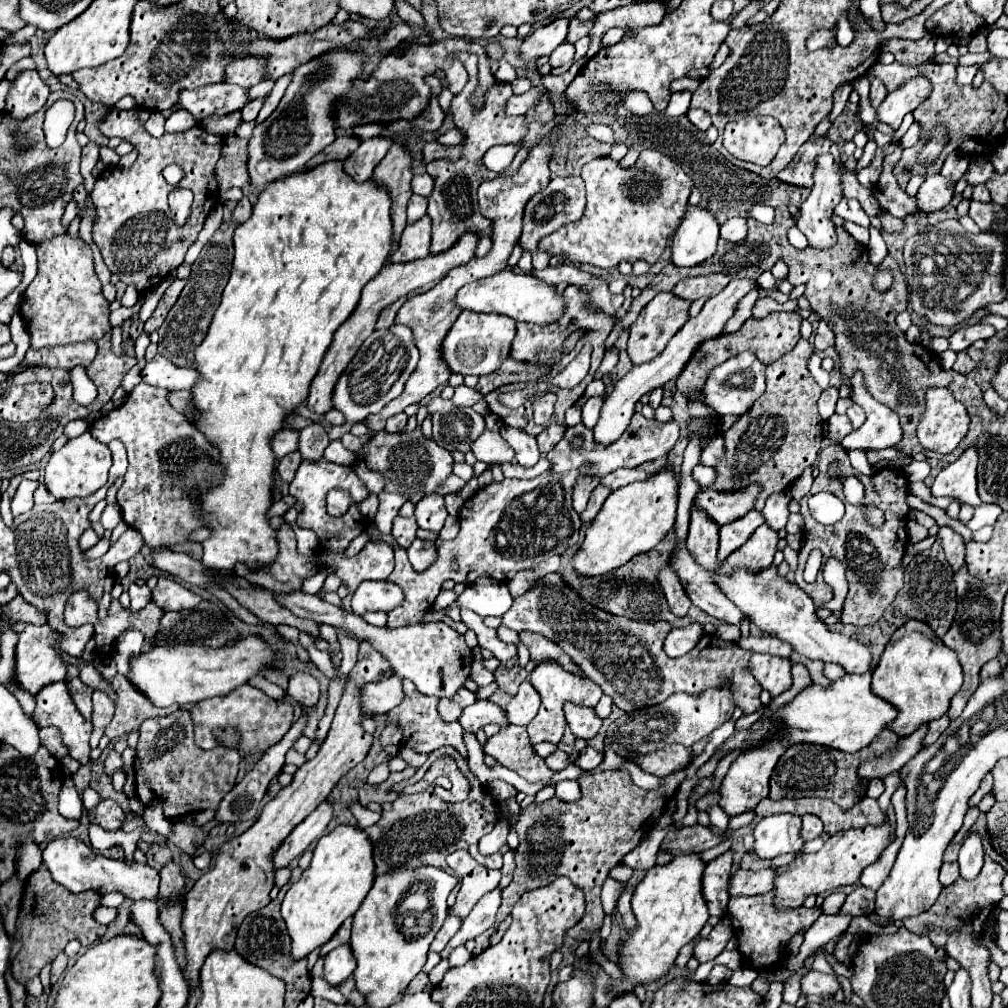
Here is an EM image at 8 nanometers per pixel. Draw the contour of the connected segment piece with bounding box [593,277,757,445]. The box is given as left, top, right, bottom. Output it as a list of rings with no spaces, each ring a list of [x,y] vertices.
[[[745,277],[745,279],[735,279],[735,281],[731,281],[719,295],[707,299],[707,303],[705,303],[705,307],[701,309],[701,313],[699,313],[695,319],[689,319],[689,321],[679,329],[679,333],[675,333],[675,337],[669,341],[669,345],[665,347],[665,351],[663,351],[659,357],[655,357],[653,361],[649,361],[649,363],[645,363],[645,365],[635,365],[625,377],[621,377],[619,383],[613,387],[611,395],[607,395],[607,399],[605,399],[605,405],[603,405],[603,411],[601,411],[601,419],[597,421],[597,425],[595,425],[595,429],[593,429],[593,431],[595,431],[595,441],[597,441],[597,443],[603,443],[603,445],[609,445],[609,443],[617,441],[617,439],[623,435],[623,431],[627,429],[627,425],[629,425],[629,421],[631,421],[631,415],[635,413],[635,411],[633,411],[635,403],[637,403],[645,393],[649,393],[649,391],[653,391],[653,389],[657,389],[657,387],[663,387],[663,385],[665,385],[667,381],[671,381],[671,379],[677,379],[679,373],[681,373],[681,369],[683,369],[685,363],[689,361],[693,349],[697,349],[697,345],[699,345],[701,341],[711,339],[711,337],[719,335],[719,333],[723,331],[725,323],[733,317],[733,313],[735,313],[735,309],[737,309],[737,303],[755,287],[755,283],[757,283],[755,279],[747,279],[747,277]]]

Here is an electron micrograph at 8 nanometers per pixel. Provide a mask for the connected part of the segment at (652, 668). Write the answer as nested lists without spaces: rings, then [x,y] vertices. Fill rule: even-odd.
[[[549,573],[537,579],[531,589],[515,597],[513,607],[501,619],[501,625],[509,629],[535,631],[557,641],[575,665],[579,665],[579,669],[591,677],[623,711],[657,705],[675,693],[697,697],[705,689],[721,689],[725,683],[735,695],[735,705],[743,711],[743,715],[751,715],[761,709],[761,685],[747,671],[747,661],[753,651],[705,633],[695,645],[695,651],[689,651],[685,657],[671,659],[663,649],[663,641],[673,629],[667,621],[633,621],[605,613],[603,609],[583,601],[583,597],[565,583],[561,573]]]

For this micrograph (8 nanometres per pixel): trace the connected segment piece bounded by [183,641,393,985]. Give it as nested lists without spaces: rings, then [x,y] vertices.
[[[369,643],[359,645],[359,659],[355,669],[349,675],[349,685],[341,697],[335,719],[331,723],[329,735],[321,745],[315,759],[307,761],[299,767],[293,781],[283,787],[275,799],[271,799],[259,819],[239,837],[227,841],[215,855],[215,863],[211,869],[193,885],[193,889],[185,897],[185,913],[183,913],[183,933],[187,945],[189,965],[185,969],[185,979],[191,985],[197,985],[199,969],[213,949],[231,949],[237,937],[237,929],[249,913],[265,907],[269,899],[269,891],[275,885],[275,865],[273,855],[285,841],[285,837],[309,815],[317,809],[317,805],[329,795],[333,785],[357,763],[361,763],[373,743],[373,737],[361,727],[361,703],[359,703],[359,687],[369,681],[381,681],[391,677],[393,669],[389,661],[381,653],[377,653]]]

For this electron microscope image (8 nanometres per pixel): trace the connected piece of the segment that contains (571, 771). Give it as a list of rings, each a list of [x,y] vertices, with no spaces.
[[[569,765],[569,767],[565,767],[565,771],[561,771],[559,775],[555,775],[555,779],[551,779],[551,785],[555,785],[555,783],[561,781],[561,779],[573,779],[573,781],[579,781],[581,775],[591,775],[591,773],[581,771],[581,769],[575,767],[575,765]]]

